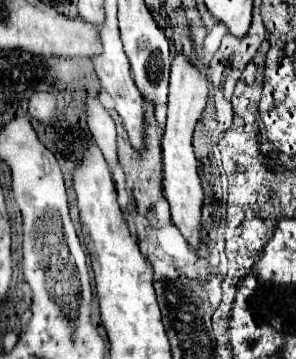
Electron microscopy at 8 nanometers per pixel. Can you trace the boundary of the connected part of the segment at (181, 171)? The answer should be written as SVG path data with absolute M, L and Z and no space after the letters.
M176 55L170 71L170 93L168 93L168 121L162 139L164 147L164 195L170 205L172 223L180 229L184 239L198 247L200 243L200 207L202 207L202 185L198 177L198 161L192 151L194 125L200 119L208 95L206 77L188 61L186 55Z

